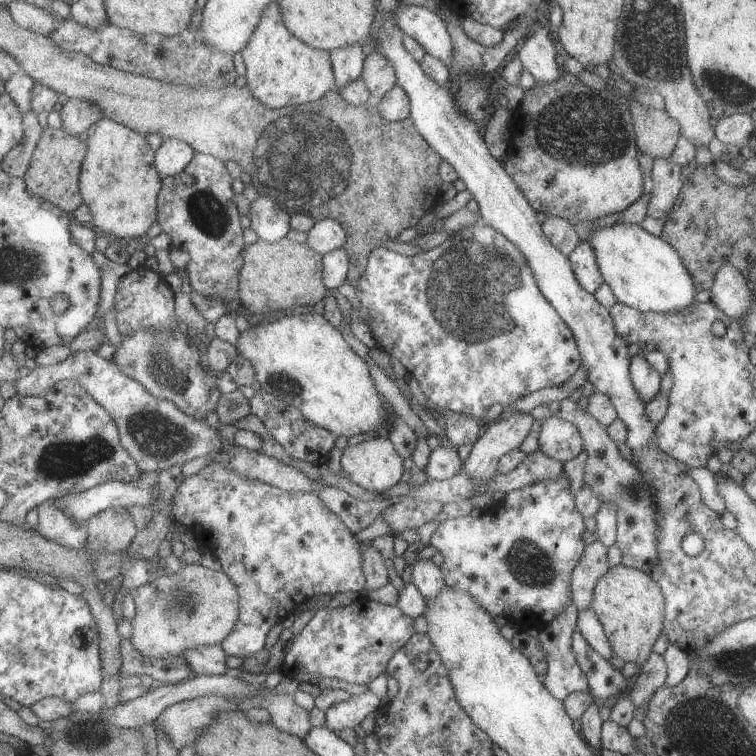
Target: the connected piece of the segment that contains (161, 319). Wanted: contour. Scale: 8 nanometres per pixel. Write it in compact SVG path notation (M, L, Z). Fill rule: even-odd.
M146 266L132 271L121 279L116 296L115 320L122 336L153 327L158 331L183 329L176 311L176 293L165 276Z

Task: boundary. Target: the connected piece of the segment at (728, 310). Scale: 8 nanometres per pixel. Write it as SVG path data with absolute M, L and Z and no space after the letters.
M730 264L723 265L715 274L712 287L709 290L709 301L723 313L727 318L739 321L745 316L752 305L752 293L747 284L746 278Z

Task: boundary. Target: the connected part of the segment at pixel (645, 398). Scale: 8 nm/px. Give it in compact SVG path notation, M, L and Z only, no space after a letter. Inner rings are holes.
M641 354L633 355L630 358L628 371L639 398L644 403L649 402L660 390L659 374L645 361Z

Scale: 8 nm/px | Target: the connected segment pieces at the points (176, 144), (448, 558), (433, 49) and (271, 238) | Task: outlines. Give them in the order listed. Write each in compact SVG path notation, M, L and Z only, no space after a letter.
M165 139L156 150L156 167L163 177L183 172L196 155L196 150L179 139Z
M563 472L558 477L537 481L533 484L528 484L527 486L504 493L498 497L498 501L492 507L485 508L480 515L476 517L471 517L470 515L455 518L443 517L441 524L431 536L430 544L440 550L440 554L443 558L443 564L440 566L441 574L447 587L466 592L491 616L511 618L511 622L515 620L515 622L522 624L522 629L537 633L543 630L552 620L555 620L561 610L570 603L571 571L575 568L577 561L581 558L582 552L584 551L583 540L581 539L581 534L585 532L583 518L584 516L576 509L574 495L572 495L570 491L570 480Z
M414 4L395 11L398 25L407 35L416 38L433 56L440 58L445 66L452 62L452 41L445 21L435 12Z
M258 194L248 218L257 236L272 243L284 239L292 229L292 213L269 195Z

